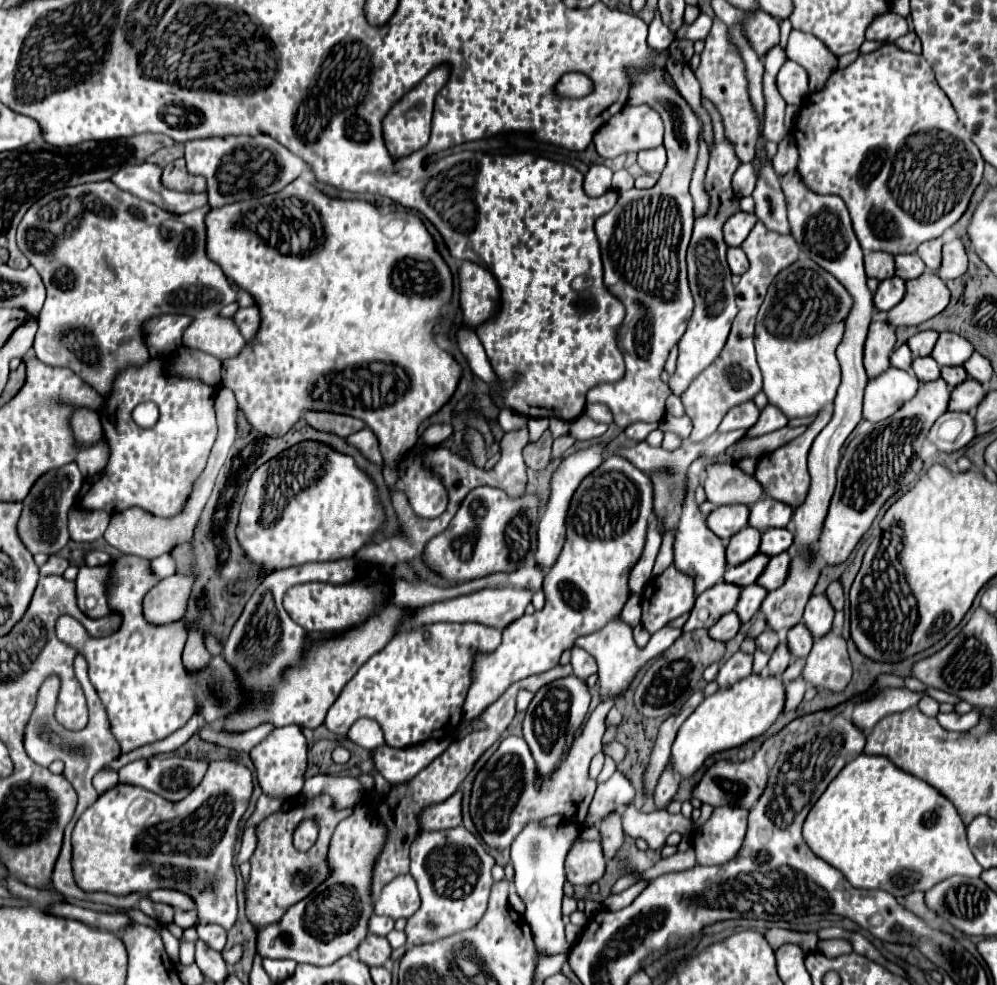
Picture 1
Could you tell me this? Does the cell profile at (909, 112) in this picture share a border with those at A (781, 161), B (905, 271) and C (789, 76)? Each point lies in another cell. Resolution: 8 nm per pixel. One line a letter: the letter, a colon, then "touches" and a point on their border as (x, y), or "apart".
A: touches (796, 149)
B: touches (904, 253)
C: touches (805, 101)

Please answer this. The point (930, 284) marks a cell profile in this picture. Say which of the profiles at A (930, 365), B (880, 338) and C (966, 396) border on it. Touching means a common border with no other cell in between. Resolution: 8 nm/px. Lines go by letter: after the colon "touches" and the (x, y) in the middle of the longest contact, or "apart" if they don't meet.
A: apart
B: touches (890, 323)
C: apart

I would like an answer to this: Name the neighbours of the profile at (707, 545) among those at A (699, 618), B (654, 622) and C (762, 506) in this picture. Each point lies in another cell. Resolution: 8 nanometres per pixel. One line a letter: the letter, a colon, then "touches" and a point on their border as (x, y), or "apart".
A: touches (709, 588)
B: touches (687, 576)
C: apart

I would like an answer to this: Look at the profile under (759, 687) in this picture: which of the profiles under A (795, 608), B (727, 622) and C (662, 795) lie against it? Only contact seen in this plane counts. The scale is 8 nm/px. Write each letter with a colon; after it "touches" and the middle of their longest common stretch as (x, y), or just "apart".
A: apart
B: apart
C: touches (674, 768)

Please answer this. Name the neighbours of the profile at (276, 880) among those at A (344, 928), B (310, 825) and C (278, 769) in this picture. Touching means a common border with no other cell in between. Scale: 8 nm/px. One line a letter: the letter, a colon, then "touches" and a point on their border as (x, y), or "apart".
A: touches (321, 883)
B: touches (316, 838)
C: touches (293, 795)

